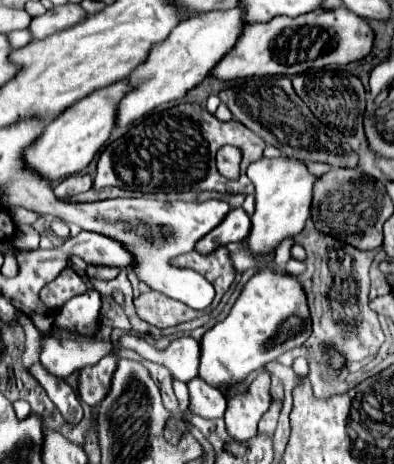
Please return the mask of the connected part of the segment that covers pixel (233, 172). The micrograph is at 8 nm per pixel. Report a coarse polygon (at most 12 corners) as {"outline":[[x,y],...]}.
{"outline":[[233,146],[217,152],[217,168],[229,180],[239,178],[241,152]]}

